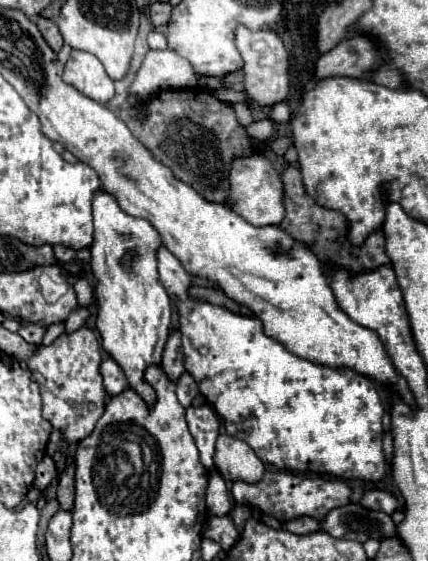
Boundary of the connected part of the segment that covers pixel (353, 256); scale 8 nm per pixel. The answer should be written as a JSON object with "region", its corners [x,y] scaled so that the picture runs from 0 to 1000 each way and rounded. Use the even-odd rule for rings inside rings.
{"region":[[[673,298],[664,308],[659,308],[659,323],[664,323],[664,340],[668,340],[668,351],[664,351],[664,365],[668,365],[668,387],[664,394],[654,398],[654,405],[678,415],[687,426],[696,430],[710,430],[724,447],[752,465],[776,465],[794,476],[808,476],[818,483],[860,483],[860,480],[879,480],[897,469],[911,469],[902,447],[897,447],[897,415],[893,408],[879,408],[874,415],[864,415],[855,422],[855,430],[846,437],[822,437],[813,430],[813,390],[794,380],[794,376],[776,376],[776,373],[762,373],[752,365],[743,365],[724,348],[715,348],[710,340],[710,326],[706,326],[706,312],[692,298]]]}

